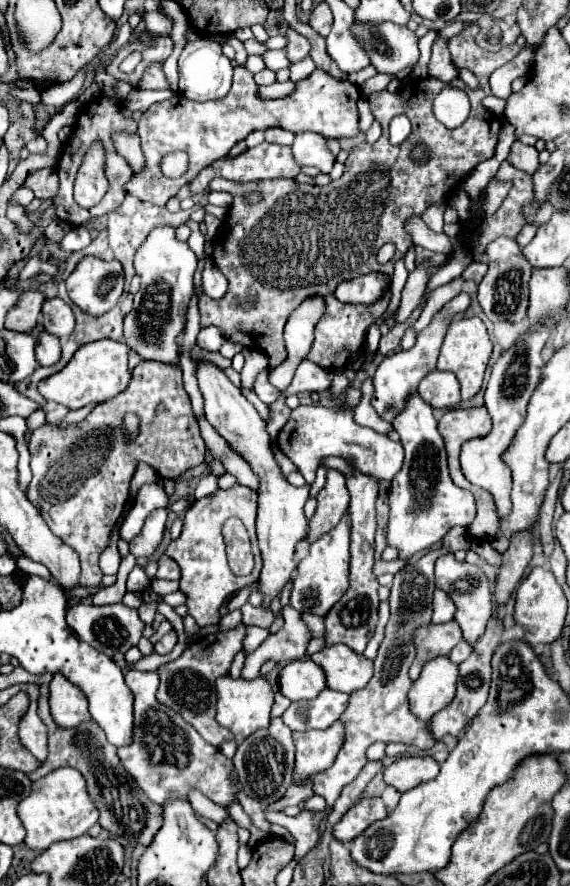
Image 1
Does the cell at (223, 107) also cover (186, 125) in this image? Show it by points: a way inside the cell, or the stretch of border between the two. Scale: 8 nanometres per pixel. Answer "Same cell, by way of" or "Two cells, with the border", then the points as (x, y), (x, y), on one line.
Same cell, by way of (204, 115)

